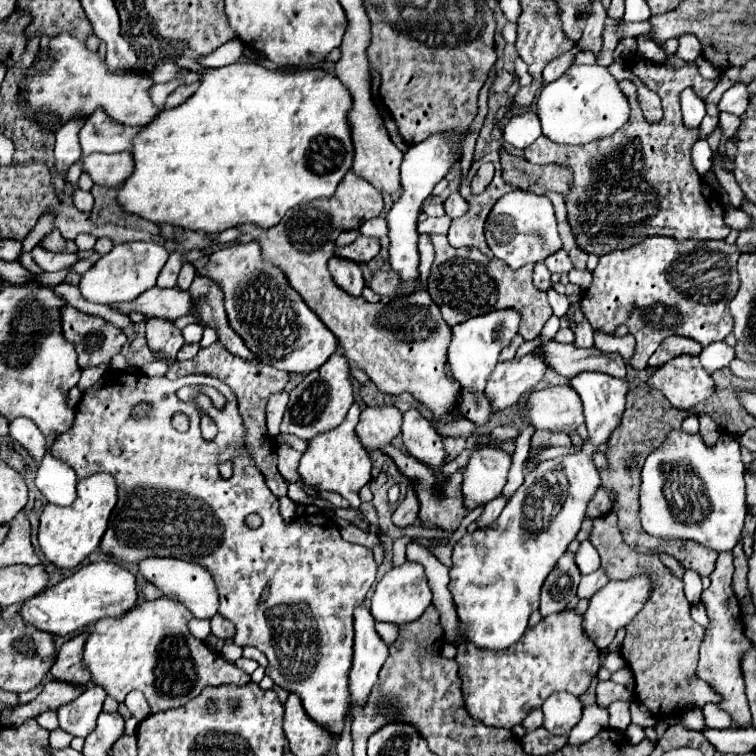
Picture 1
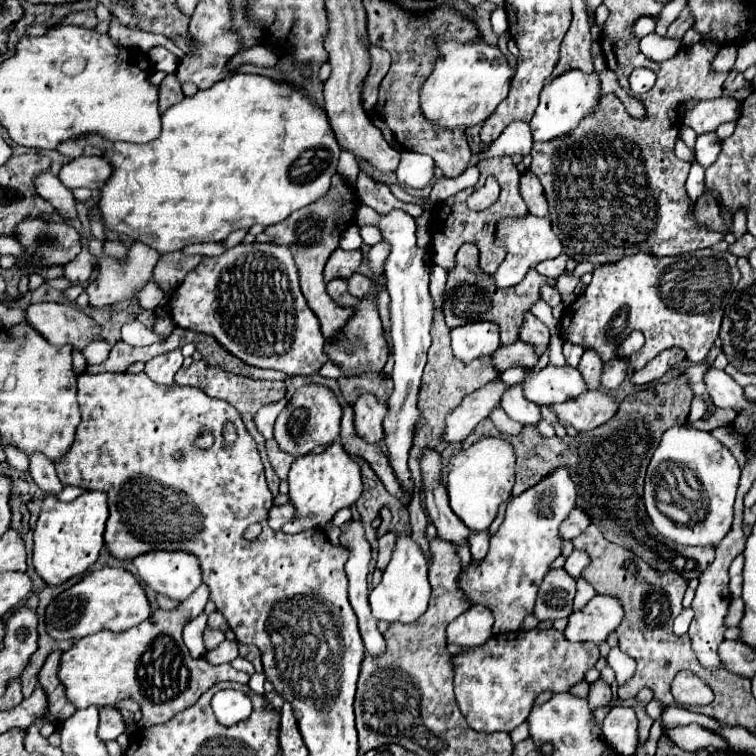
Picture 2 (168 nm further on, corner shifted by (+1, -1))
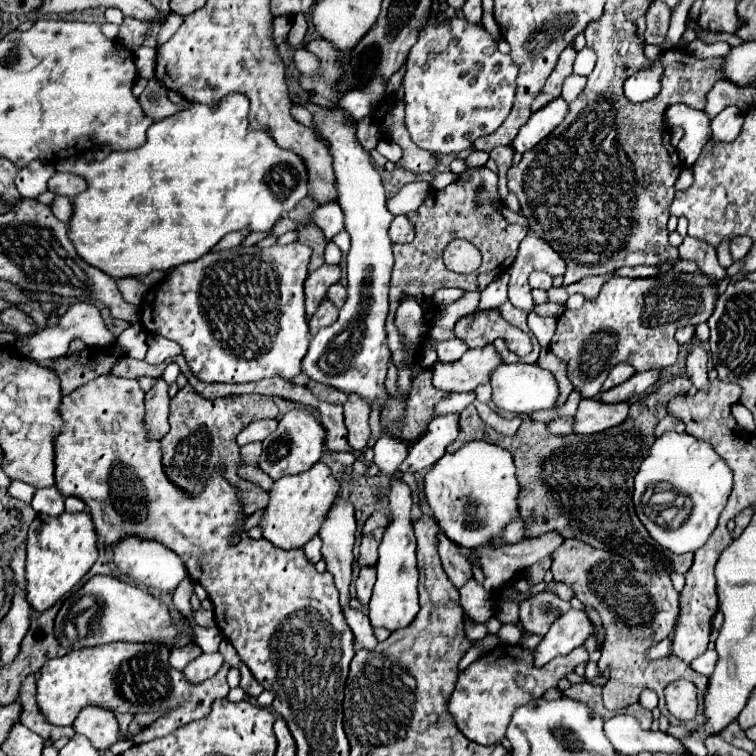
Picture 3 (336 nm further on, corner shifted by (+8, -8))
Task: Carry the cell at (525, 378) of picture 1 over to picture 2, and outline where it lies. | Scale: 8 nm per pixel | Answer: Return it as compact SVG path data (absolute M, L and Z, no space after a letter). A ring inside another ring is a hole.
M487 383L485 387L463 397L461 405L447 417L443 431L443 443L461 443L479 421L489 417L489 413L501 403L501 393L507 387L503 383Z

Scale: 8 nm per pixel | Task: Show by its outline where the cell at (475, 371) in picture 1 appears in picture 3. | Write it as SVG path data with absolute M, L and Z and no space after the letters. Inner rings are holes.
M452 338L452 340L446 340L438 346L438 360L440 362L456 362L460 360L464 354L468 352L468 346L464 340L460 338Z

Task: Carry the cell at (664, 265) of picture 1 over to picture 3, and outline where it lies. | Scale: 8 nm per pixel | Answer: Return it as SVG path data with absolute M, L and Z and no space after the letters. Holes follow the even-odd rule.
M668 270L658 276L650 278L624 278L624 276L612 276L600 290L600 294L594 300L586 300L578 310L566 310L558 318L556 334L552 336L550 350L568 364L568 376L582 392L582 398L594 398L602 382L606 380L608 372L620 364L626 362L634 366L636 372L648 370L648 368L666 368L678 362L680 356L680 344L676 344L676 330L688 324L700 324L708 322L708 318L714 312L714 306L718 302L718 282L702 272L676 272Z

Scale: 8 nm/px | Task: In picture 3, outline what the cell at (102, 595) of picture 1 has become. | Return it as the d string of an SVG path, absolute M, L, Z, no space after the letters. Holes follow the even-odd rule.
M94 576L90 578L80 590L70 594L64 602L62 608L58 610L54 618L54 636L64 646L66 650L80 650L86 646L98 646L98 644L110 644L118 640L132 640L132 642L164 642L168 646L174 644L176 638L176 628L170 624L170 610L166 604L162 604L158 598L154 598L148 590L142 590L138 586L130 586L114 576Z

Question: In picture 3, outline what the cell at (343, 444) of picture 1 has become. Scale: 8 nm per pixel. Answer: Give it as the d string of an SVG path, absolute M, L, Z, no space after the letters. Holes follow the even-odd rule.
M316 462L306 472L276 480L270 490L270 502L266 506L264 518L260 522L264 538L282 550L302 548L320 530L338 496L340 482L334 478L332 470L324 462Z

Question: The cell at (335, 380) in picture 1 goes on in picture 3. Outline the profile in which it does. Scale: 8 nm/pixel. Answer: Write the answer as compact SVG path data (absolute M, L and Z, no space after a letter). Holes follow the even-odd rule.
M292 408L290 412L286 412L280 422L276 432L272 432L264 442L262 442L264 450L260 456L260 468L272 476L274 480L286 476L286 474L300 474L304 470L308 470L310 466L314 466L326 448L326 430L324 426L318 422L318 418L302 408Z

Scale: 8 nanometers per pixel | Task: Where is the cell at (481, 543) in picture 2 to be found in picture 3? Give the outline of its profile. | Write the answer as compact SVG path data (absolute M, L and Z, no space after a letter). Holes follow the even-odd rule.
M470 578L460 588L460 606L474 622L486 622L492 616L492 598L476 578Z

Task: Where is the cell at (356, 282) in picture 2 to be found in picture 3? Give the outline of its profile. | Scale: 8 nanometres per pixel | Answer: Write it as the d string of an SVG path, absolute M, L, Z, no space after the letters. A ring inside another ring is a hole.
M334 284L334 286L330 286L330 290L328 290L328 298L330 298L338 308L344 306L346 296L348 296L348 292L346 292L346 288L344 288L342 284Z

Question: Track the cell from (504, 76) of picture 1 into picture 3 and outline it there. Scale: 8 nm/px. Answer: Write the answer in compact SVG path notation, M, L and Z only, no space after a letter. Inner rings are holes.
M454 16L450 22L430 20L420 32L418 42L410 48L404 76L404 102L406 102L406 128L416 146L434 154L456 154L474 144L476 138L492 134L508 116L516 92L516 66L510 56L500 54L492 36Z

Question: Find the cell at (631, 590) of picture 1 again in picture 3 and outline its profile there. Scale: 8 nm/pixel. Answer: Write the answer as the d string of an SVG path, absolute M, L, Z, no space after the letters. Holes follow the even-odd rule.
M568 610L564 616L560 616L544 636L544 640L538 644L534 652L534 664L544 666L556 656L564 656L572 652L578 646L584 646L584 642L594 634L594 626L584 610Z

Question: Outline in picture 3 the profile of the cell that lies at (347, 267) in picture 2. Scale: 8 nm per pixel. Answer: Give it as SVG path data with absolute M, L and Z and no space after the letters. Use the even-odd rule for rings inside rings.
M324 264L322 268L308 274L306 278L306 314L308 316L316 312L320 300L324 300L328 288L336 284L340 276L342 276L340 266L332 266L332 264Z

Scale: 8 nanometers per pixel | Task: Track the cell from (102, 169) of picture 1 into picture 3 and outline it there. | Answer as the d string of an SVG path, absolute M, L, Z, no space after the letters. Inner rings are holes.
M56 172L48 182L50 192L70 196L70 198L74 198L80 192L84 192L86 188L88 188L86 178L78 176L78 174L72 174L72 172Z

